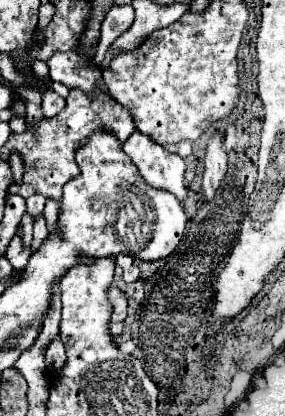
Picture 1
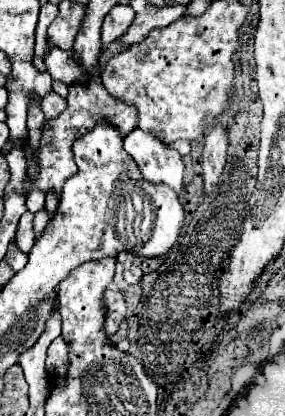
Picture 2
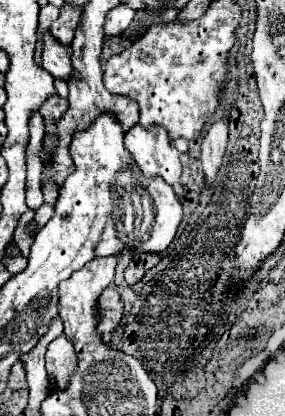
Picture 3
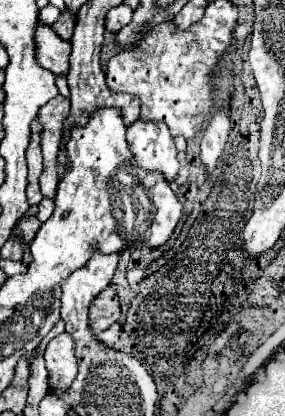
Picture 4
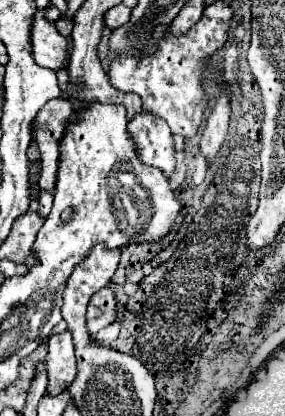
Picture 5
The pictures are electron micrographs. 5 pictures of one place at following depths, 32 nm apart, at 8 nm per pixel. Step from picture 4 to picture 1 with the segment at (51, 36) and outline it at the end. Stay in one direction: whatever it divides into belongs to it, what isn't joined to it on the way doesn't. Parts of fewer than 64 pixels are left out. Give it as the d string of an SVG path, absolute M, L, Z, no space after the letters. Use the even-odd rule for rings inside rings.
M54 52L48 58L50 76L56 82L62 82L68 88L80 88L86 94L94 92L94 88L100 88L106 92L106 86L102 82L102 74L98 68L88 64L78 52Z

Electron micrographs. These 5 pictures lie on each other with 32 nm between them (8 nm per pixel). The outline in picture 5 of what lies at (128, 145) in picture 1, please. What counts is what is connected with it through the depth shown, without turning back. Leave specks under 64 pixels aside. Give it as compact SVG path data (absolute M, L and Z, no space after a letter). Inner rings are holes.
M140 110L130 122L128 132L136 140L140 160L148 166L160 168L166 176L174 172L174 140L168 124L152 112Z

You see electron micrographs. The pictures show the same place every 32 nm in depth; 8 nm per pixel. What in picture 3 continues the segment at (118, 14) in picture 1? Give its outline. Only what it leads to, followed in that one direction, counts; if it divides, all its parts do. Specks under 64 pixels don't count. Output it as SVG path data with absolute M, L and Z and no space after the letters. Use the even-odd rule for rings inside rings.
M120 4L108 12L104 23L104 34L107 37L116 37L122 34L134 18L134 10L126 4Z

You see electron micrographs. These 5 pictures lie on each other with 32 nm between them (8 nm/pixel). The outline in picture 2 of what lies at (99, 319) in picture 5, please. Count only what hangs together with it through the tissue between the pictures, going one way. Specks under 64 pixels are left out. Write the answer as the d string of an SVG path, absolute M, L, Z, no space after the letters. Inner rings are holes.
M108 288L104 292L104 304L106 304L106 322L104 322L104 332L110 336L114 332L118 332L120 322L126 316L126 302L122 292L116 288Z

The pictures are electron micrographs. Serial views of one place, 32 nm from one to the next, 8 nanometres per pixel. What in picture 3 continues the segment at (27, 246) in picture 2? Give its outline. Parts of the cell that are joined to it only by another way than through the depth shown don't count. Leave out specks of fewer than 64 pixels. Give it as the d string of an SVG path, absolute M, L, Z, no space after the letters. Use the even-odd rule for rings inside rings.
M28 210L19 219L18 225L15 229L13 241L17 244L22 252L22 255L28 259L30 253L30 245L32 245L35 232L29 232L26 228L28 222L32 221L35 216L35 211Z

